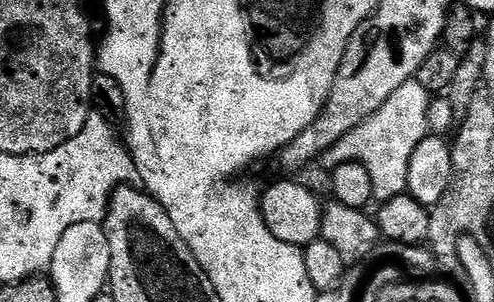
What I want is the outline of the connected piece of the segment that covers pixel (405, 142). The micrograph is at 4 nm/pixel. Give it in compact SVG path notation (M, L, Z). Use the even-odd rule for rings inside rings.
M416 78L408 79L379 110L363 125L351 129L347 137L335 141L331 149L322 155L319 163L326 169L332 169L344 163L358 163L371 173L371 189L374 200L384 201L391 197L399 197L407 191L407 165L411 165L411 153L430 134L428 127L428 107L431 100L431 92L423 89L423 85L417 83Z

